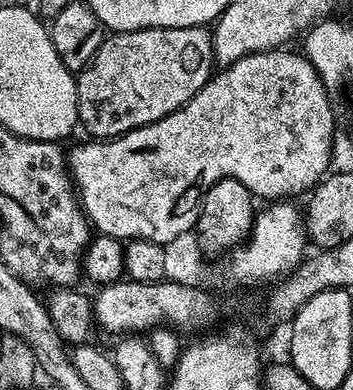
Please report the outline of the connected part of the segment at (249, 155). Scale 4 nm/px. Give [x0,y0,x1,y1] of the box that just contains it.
[69,50,337,245]

